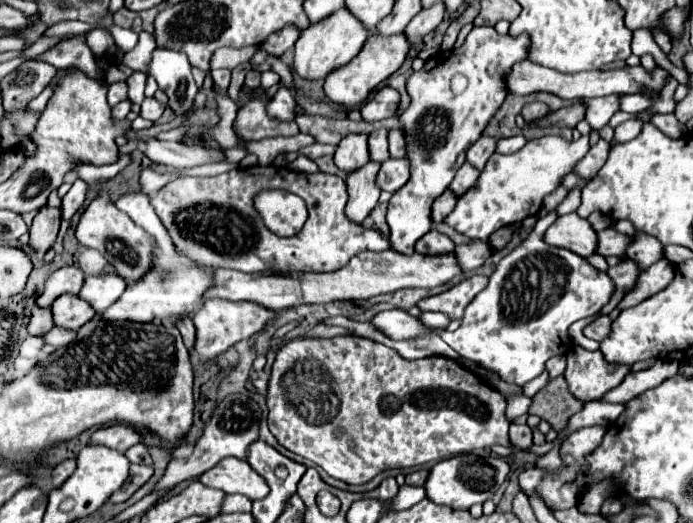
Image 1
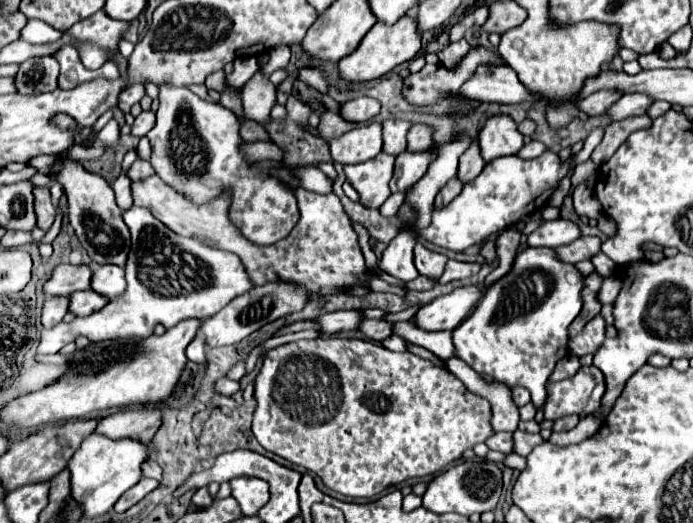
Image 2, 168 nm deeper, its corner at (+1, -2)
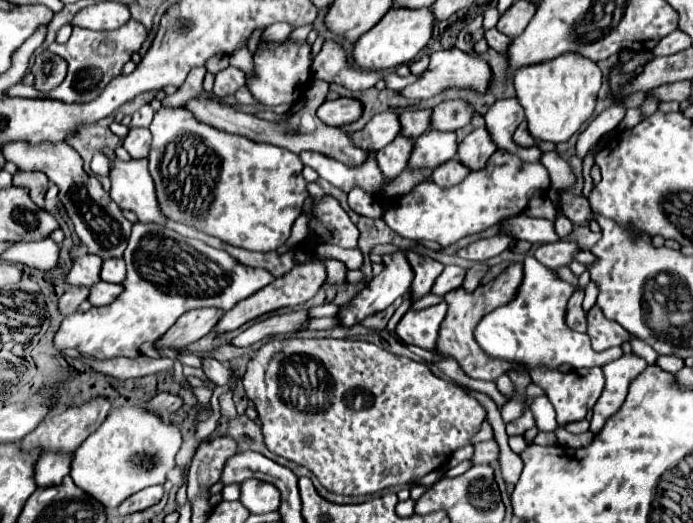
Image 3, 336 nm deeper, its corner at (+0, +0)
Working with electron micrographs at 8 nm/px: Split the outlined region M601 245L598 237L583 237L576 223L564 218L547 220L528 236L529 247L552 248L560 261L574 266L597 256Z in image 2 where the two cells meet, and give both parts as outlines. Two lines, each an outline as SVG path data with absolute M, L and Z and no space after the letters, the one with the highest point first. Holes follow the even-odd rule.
M559 218L547 220L528 236L528 246L531 248L554 248L567 245L581 238L579 227L573 221Z
M594 236L575 239L567 245L552 248L552 251L563 263L574 265L578 262L591 260L601 252L602 241Z

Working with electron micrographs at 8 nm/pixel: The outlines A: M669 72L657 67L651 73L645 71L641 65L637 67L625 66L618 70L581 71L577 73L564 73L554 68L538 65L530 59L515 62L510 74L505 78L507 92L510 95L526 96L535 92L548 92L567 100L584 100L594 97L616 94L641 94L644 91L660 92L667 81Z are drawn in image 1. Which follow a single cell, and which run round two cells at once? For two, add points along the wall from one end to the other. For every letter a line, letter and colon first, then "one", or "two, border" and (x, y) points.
A: one

